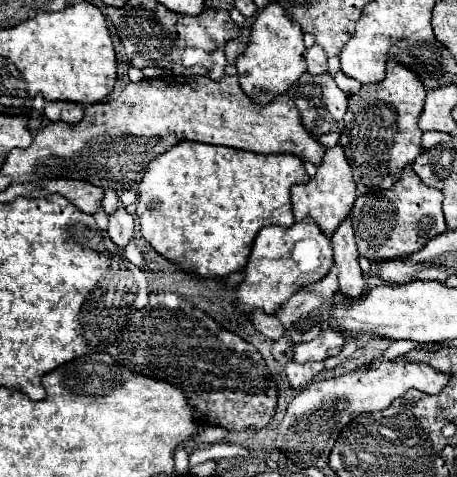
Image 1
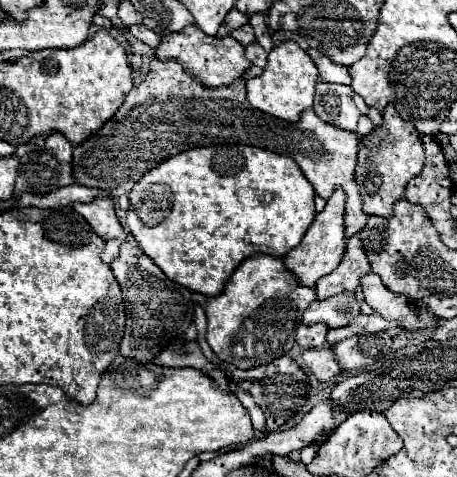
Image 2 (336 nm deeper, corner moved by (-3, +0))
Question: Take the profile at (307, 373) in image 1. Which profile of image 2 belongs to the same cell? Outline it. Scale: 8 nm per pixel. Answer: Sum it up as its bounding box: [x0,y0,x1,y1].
[304,348,342,382]

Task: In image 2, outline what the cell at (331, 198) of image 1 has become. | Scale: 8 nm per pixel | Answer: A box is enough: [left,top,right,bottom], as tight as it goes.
[284,188,346,288]

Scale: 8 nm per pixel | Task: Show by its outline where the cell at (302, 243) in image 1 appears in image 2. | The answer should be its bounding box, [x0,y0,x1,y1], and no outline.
[204,254,314,370]

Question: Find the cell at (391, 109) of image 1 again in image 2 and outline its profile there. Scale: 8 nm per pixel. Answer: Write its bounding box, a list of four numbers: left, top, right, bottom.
[356,108,424,216]

